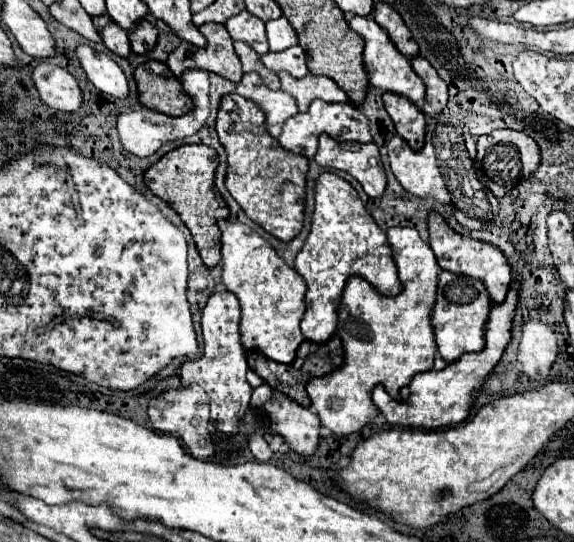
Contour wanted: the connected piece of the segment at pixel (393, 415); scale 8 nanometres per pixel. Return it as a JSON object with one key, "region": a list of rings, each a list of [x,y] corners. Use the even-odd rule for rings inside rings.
{"region":[[[513,281],[505,301],[491,303],[491,311],[489,311],[485,325],[487,343],[485,343],[483,351],[465,353],[463,357],[459,357],[459,361],[449,363],[441,371],[431,369],[425,373],[417,373],[413,377],[413,381],[409,383],[409,401],[395,401],[387,395],[387,391],[383,387],[377,387],[373,391],[373,401],[379,407],[381,415],[393,425],[411,425],[411,427],[423,427],[423,429],[437,429],[437,427],[457,425],[457,423],[465,421],[471,411],[471,405],[473,405],[473,393],[483,389],[489,373],[499,363],[505,347],[511,341],[511,321],[515,317],[517,299],[519,299],[517,291],[519,291],[519,283]]]}

